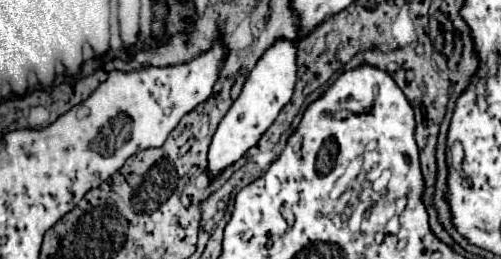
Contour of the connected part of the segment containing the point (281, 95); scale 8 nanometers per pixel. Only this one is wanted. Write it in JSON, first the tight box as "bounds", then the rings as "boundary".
{"bounds":[208,41,296,179],"boundary":[[[276,41],[252,69],[240,97],[220,121],[208,151],[208,177],[216,179],[226,167],[236,163],[250,147],[258,143],[262,133],[278,117],[280,109],[290,101],[296,83],[296,47],[290,41]]]}

